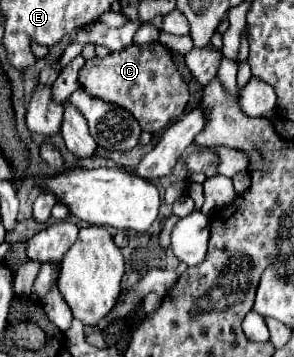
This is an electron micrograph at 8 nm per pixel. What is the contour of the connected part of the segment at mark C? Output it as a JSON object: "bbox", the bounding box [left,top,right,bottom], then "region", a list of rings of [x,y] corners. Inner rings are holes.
{"bbox":[79,43,189,133],"region":[[[153,43],[149,47],[129,45],[121,51],[111,51],[103,59],[93,57],[85,61],[79,71],[79,83],[95,97],[129,109],[141,129],[149,133],[159,133],[175,123],[183,115],[189,101],[189,87],[181,79],[179,71],[175,71],[171,51],[161,43]]]}

